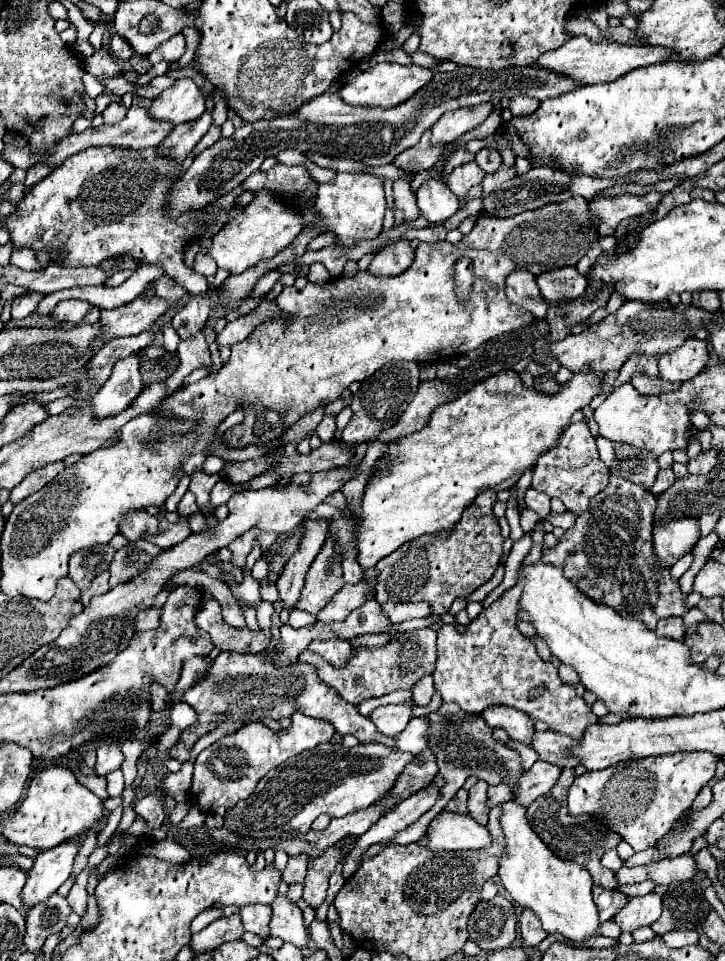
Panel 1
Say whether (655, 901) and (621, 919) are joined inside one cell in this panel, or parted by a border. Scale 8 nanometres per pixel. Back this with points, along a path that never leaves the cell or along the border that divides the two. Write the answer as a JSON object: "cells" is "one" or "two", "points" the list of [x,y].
{"cells":"one","points":[[637,921]]}

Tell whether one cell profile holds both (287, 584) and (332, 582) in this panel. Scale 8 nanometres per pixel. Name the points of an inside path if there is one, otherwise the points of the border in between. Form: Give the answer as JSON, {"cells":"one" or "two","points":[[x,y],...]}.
{"cells":"two","points":[[296,608],[310,565],[318,556],[319,550],[322,550],[322,547],[324,546],[325,540],[327,540],[327,538]]}

